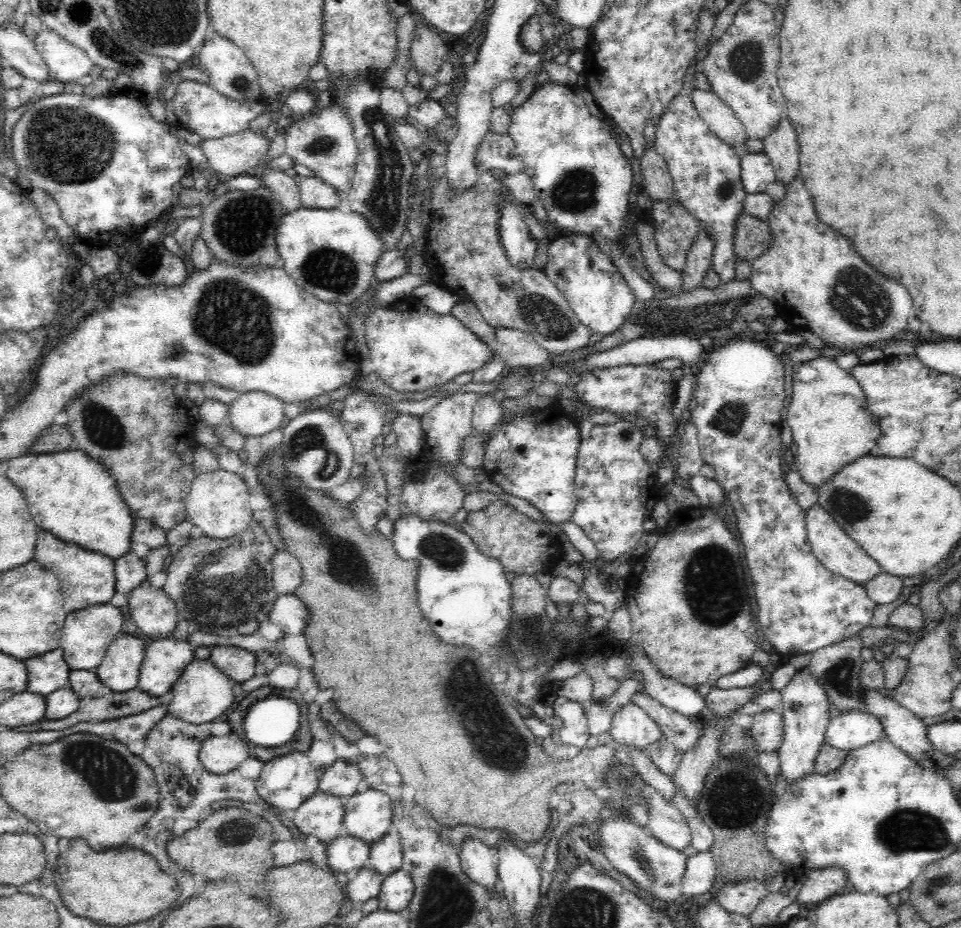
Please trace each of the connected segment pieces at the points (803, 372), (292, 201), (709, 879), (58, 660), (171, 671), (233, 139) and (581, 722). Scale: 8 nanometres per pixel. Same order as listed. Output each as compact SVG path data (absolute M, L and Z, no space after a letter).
M820 355L817 358L802 361L794 366L794 376L790 382L792 390L790 404L788 404L787 425L791 430L794 446L796 446L793 467L800 474L804 482L812 484L814 488L822 481L828 480L848 462L856 461L860 456L866 456L876 446L880 438L880 427L869 411L866 395L862 385L852 376L850 371L842 369L834 357Z
M277 170L268 171L264 173L263 177L259 178L262 185L276 195L280 204L282 204L282 208L287 213L302 207L301 194L293 177L286 175L282 170Z
M709 851L697 852L687 857L685 871L681 880L685 899L696 894L707 894L712 888L716 867Z
M56 648L36 660L32 658L24 662L28 670L28 692L46 696L66 686L68 672L71 670L66 666L67 662L62 658L62 654L62 650Z
M175 638L148 641L136 688L150 696L162 696L192 659L193 646L188 642Z
M249 129L230 136L204 140L200 147L221 178L253 173L270 153L271 140Z
M558 696L553 704L553 710L562 722L562 727L559 729L560 740L581 750L586 747L591 734L589 733L586 711L584 711L581 702L566 700Z

